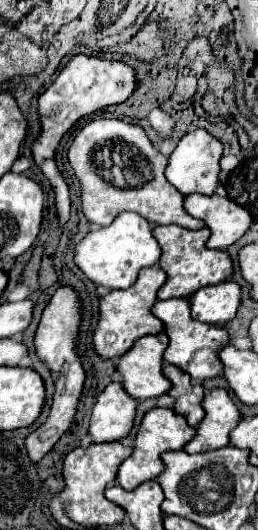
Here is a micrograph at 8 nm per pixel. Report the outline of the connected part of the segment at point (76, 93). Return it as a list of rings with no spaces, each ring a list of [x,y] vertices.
[[[73,55],[67,65],[61,69],[57,79],[49,85],[49,89],[39,97],[39,115],[41,115],[41,135],[33,145],[33,159],[51,181],[57,199],[57,213],[61,223],[69,219],[71,211],[71,195],[69,185],[63,179],[61,171],[55,163],[55,151],[63,139],[63,135],[85,115],[91,115],[103,107],[125,103],[137,89],[139,81],[135,77],[135,69],[123,61],[111,61],[101,57]]]

